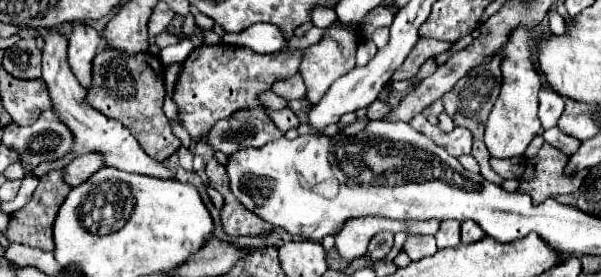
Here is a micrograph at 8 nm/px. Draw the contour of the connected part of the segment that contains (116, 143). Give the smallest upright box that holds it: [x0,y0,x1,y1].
[42,30,176,180]

